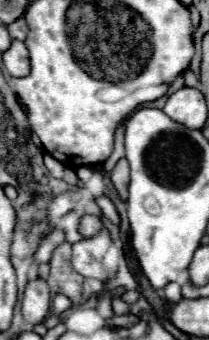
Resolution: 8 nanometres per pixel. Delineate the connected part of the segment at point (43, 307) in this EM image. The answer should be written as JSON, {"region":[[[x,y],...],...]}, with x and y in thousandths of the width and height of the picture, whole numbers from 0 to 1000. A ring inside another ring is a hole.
{"region":[[[201,818],[134,824],[105,871],[105,929],[144,953],[191,953],[230,929],[230,912],[239,912],[239,853],[220,824]]]}

